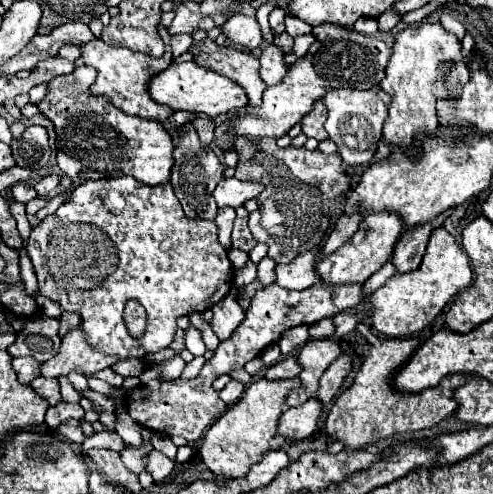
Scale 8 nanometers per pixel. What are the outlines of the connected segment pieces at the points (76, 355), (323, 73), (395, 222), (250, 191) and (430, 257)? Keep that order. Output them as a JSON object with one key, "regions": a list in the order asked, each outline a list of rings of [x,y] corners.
{"regions":[[[[77,327],[75,331],[67,333],[67,337],[61,343],[59,353],[53,359],[41,363],[41,375],[49,377],[49,379],[67,377],[71,371],[77,371],[81,375],[93,375],[101,369],[111,367],[117,361],[119,359],[115,359],[111,355],[103,355],[103,353],[87,347],[87,341],[81,335],[81,329]]],[[[317,25],[313,27],[315,43],[309,47],[307,55],[297,59],[291,67],[285,79],[279,85],[267,87],[263,93],[263,105],[261,109],[247,107],[249,113],[241,113],[235,119],[225,121],[217,127],[215,139],[221,149],[233,149],[233,137],[225,139],[227,129],[235,129],[237,135],[245,137],[281,137],[285,135],[295,123],[299,123],[307,113],[311,113],[311,107],[317,99],[325,97],[327,91],[335,87],[349,87],[349,89],[373,89],[381,83],[385,77],[385,67],[391,57],[391,47],[383,43],[381,39],[353,33],[353,29],[339,27],[339,25]]],[[[373,213],[359,225],[359,231],[353,235],[349,243],[345,243],[341,249],[325,257],[317,267],[317,275],[323,285],[343,285],[343,283],[365,283],[385,261],[389,261],[393,253],[393,245],[399,239],[399,233],[403,227],[399,225],[399,217],[395,213]]],[[[235,177],[231,179],[223,179],[215,191],[213,191],[213,197],[217,201],[217,207],[223,209],[223,207],[241,207],[247,199],[253,199],[257,197],[259,193],[263,191],[263,185],[261,183],[251,183],[251,181],[239,181]]],[[[437,227],[431,231],[423,261],[415,271],[409,271],[405,275],[393,275],[367,301],[349,307],[341,313],[367,313],[369,319],[375,323],[375,329],[387,337],[415,335],[429,327],[443,311],[443,307],[451,301],[451,297],[455,297],[461,289],[467,289],[471,285],[471,279],[473,271],[469,265],[469,257],[457,247],[455,239],[445,227]]]]}

